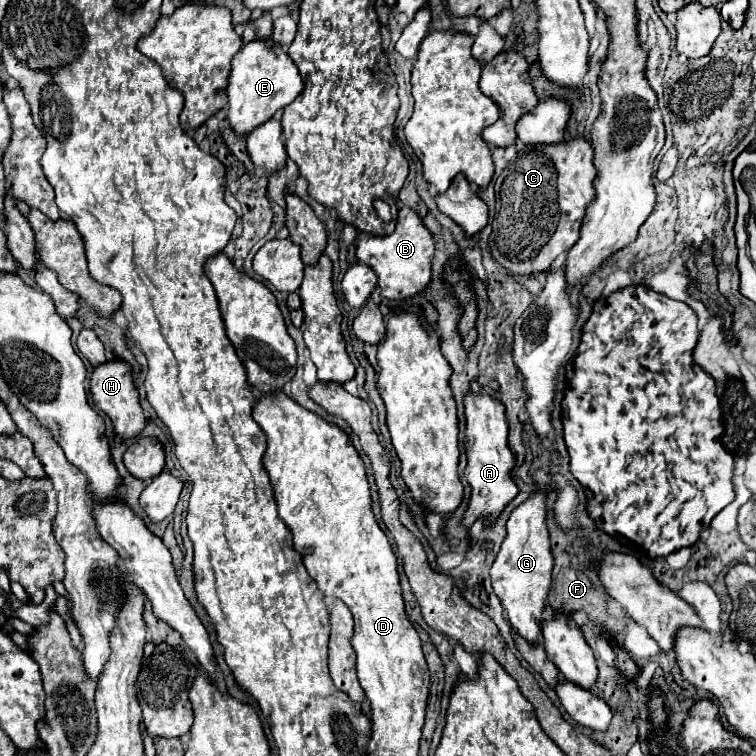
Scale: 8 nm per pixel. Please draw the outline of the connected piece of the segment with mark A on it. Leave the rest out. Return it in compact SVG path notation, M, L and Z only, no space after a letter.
M469 392L465 396L465 416L467 416L465 450L469 458L465 468L465 478L471 486L471 498L463 514L461 526L469 530L477 518L487 518L489 522L497 522L505 506L517 496L517 486L511 478L511 470L515 468L515 454L507 444L509 424L503 404L487 394Z

